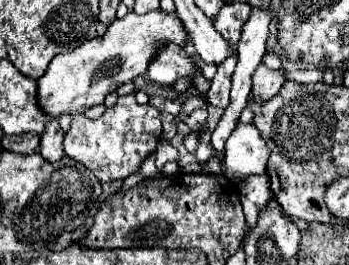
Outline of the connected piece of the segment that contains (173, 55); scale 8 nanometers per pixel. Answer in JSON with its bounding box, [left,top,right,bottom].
[147,45,209,93]

